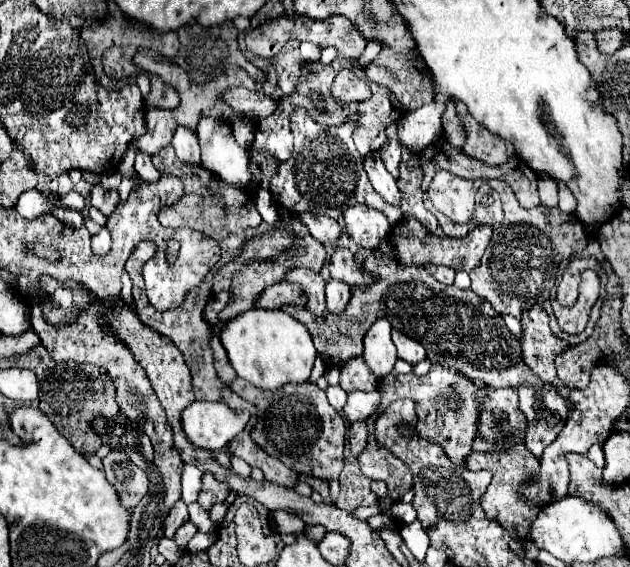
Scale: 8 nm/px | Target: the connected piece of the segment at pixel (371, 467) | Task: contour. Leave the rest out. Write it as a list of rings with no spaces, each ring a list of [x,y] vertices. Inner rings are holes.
[[[368,421],[368,445],[366,449],[356,457],[360,471],[368,479],[384,481],[388,487],[388,495],[392,501],[400,501],[406,491],[412,489],[412,471],[406,463],[394,457],[392,451],[378,445],[374,437],[374,421]]]

